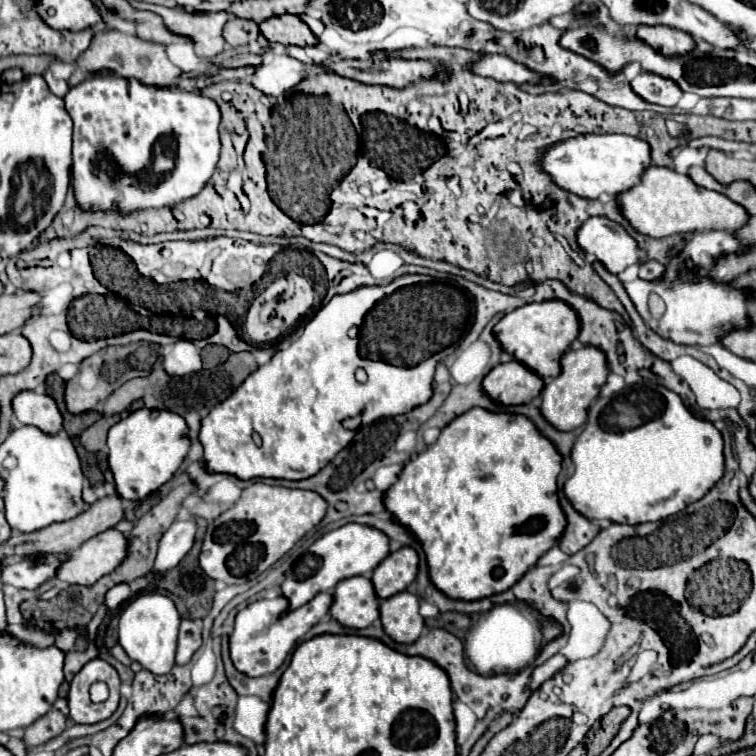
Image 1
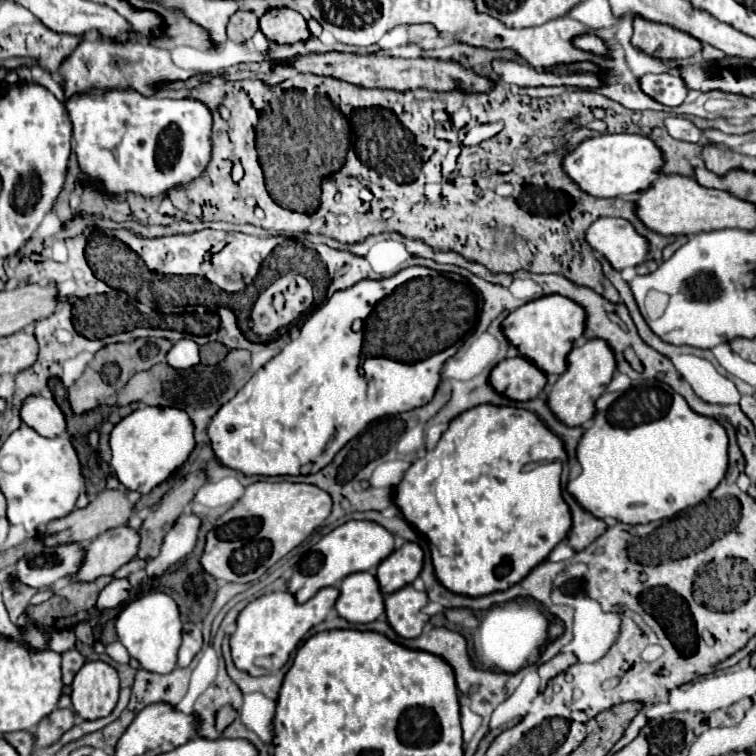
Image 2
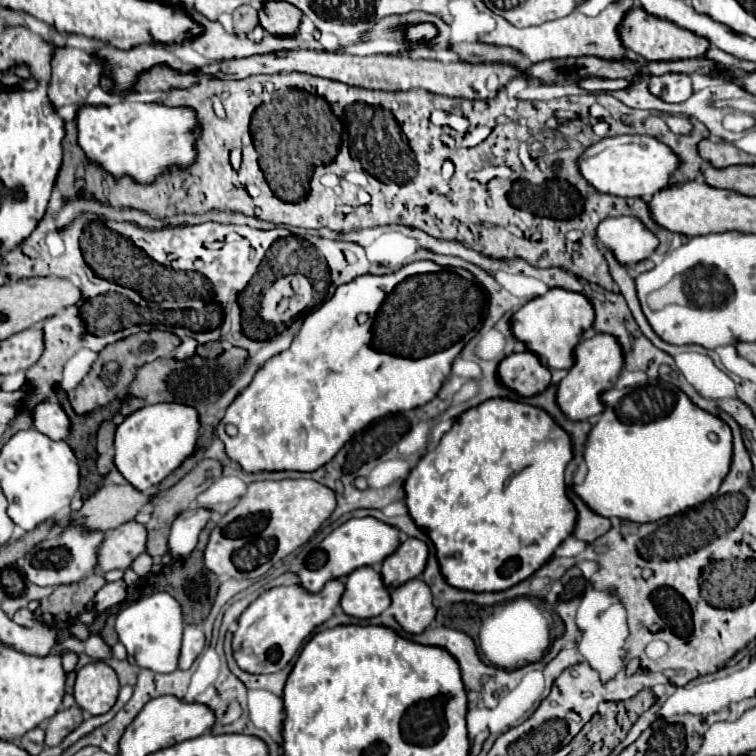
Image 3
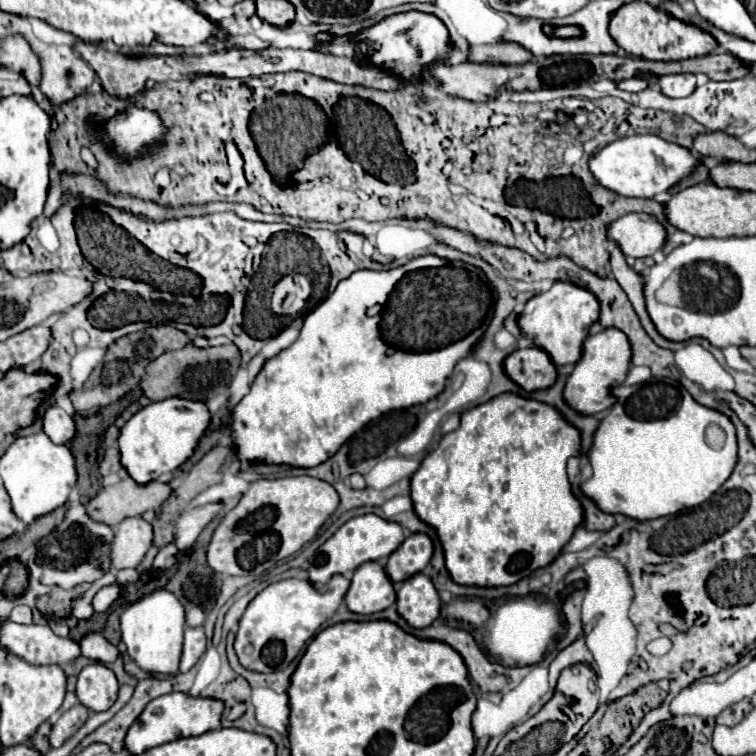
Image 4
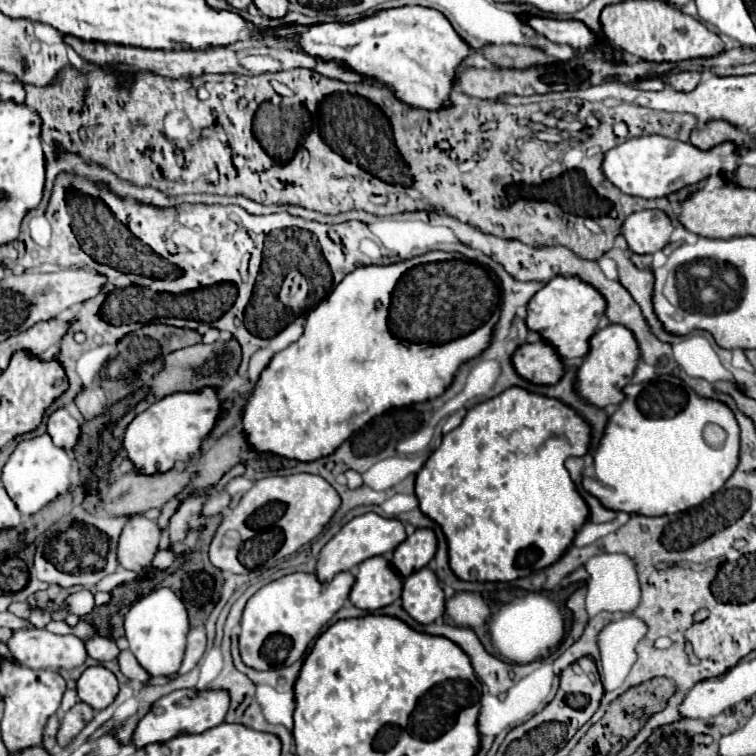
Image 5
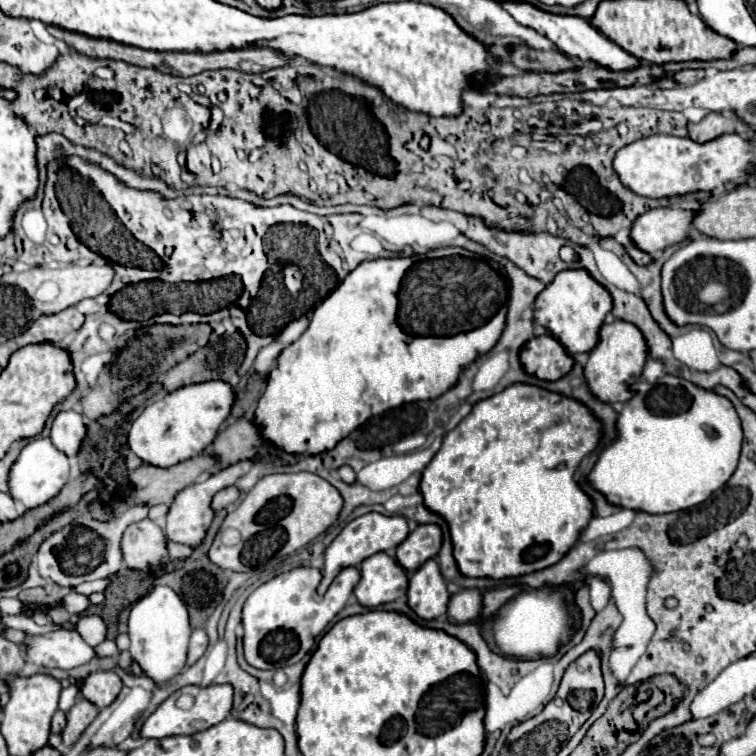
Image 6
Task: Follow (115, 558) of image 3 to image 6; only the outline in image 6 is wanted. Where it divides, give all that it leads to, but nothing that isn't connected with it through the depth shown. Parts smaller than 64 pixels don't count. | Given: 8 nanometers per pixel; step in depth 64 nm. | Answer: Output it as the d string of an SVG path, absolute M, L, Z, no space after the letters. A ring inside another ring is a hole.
M148 518L126 528L122 538L122 554L126 566L132 570L148 570L170 562L166 536L162 528Z

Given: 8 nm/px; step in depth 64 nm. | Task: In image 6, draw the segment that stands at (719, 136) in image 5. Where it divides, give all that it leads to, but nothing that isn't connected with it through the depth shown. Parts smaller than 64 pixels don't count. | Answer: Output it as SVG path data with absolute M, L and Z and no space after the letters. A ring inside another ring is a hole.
M712 112L698 124L688 122L688 132L692 140L704 142L704 140L714 140L724 132L740 132L744 136L748 132L748 124L744 124L736 116L724 116L724 114Z

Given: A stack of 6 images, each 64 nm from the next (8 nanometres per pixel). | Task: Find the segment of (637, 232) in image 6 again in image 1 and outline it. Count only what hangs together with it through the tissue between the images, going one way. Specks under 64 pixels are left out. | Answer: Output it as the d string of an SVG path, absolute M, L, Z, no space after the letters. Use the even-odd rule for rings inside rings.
M604 216L590 218L578 232L578 244L586 254L594 254L612 274L620 274L624 268L638 264L638 242L626 232L624 226L620 230L612 228L620 226Z

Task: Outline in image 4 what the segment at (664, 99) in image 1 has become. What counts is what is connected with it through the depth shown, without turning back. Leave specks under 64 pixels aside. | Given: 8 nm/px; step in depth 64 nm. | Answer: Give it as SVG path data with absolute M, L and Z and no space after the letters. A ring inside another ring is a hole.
M668 74L660 76L658 84L666 96L684 98L690 96L696 88L696 74Z

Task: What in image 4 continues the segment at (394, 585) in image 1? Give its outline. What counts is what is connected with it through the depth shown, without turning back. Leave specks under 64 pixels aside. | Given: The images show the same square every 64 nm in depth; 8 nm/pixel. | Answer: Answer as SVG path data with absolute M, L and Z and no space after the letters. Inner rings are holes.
M416 532L412 536L408 536L400 544L400 548L396 548L396 552L390 554L390 558L386 562L386 572L394 582L408 580L410 576L414 576L416 572L422 572L426 568L426 564L432 558L432 552L434 552L434 544L432 544L430 536Z

